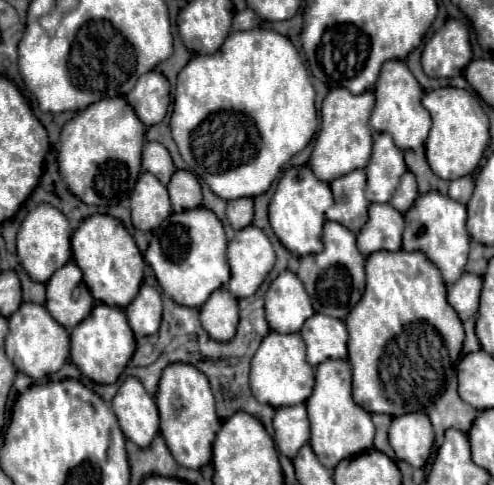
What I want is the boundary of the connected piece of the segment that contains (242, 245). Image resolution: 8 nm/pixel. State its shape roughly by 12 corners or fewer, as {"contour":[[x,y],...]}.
{"contour":[[259,227],[229,241],[229,289],[251,297],[275,265]]}

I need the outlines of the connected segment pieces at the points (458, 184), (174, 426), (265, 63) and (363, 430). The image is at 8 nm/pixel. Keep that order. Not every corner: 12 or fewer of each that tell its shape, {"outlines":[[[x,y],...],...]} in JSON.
{"outlines":[[[473,177],[451,181],[449,197],[465,205],[471,199]],[[163,369],[155,401],[173,459],[201,469],[221,427],[209,379]],[[231,33],[177,75],[169,127],[225,201],[317,129],[293,43]],[[323,361],[305,405],[325,467],[373,447],[347,361]]]}

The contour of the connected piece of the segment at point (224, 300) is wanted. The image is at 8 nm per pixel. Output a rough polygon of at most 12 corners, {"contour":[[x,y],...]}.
{"contour":[[219,287],[201,307],[215,341],[235,335],[237,299]]}

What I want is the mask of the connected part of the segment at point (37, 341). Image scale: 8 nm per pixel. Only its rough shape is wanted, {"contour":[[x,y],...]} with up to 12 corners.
{"contour":[[43,305],[9,317],[7,357],[29,377],[59,371],[69,333]]}

